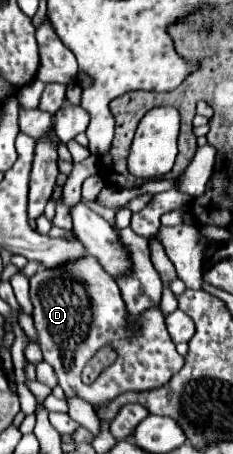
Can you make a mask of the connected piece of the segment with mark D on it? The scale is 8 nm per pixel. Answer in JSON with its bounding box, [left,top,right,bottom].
[30,254,184,406]

